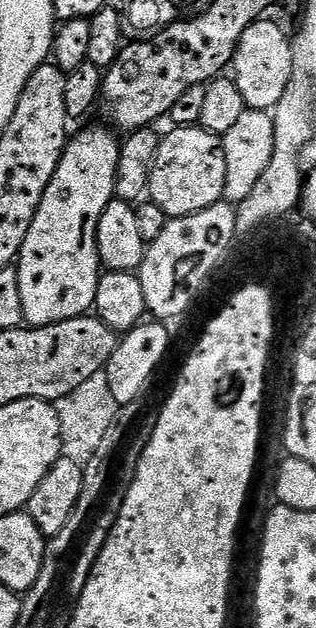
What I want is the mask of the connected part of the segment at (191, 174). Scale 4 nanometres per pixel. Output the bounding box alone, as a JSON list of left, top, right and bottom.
[148,126,226,218]

